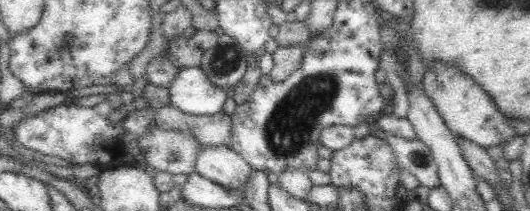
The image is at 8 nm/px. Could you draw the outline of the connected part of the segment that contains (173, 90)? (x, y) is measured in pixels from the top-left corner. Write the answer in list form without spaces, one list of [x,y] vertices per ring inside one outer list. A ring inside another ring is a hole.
[[[197,66],[181,68],[167,89],[172,105],[196,116],[222,112],[227,98],[226,88],[210,82]]]

